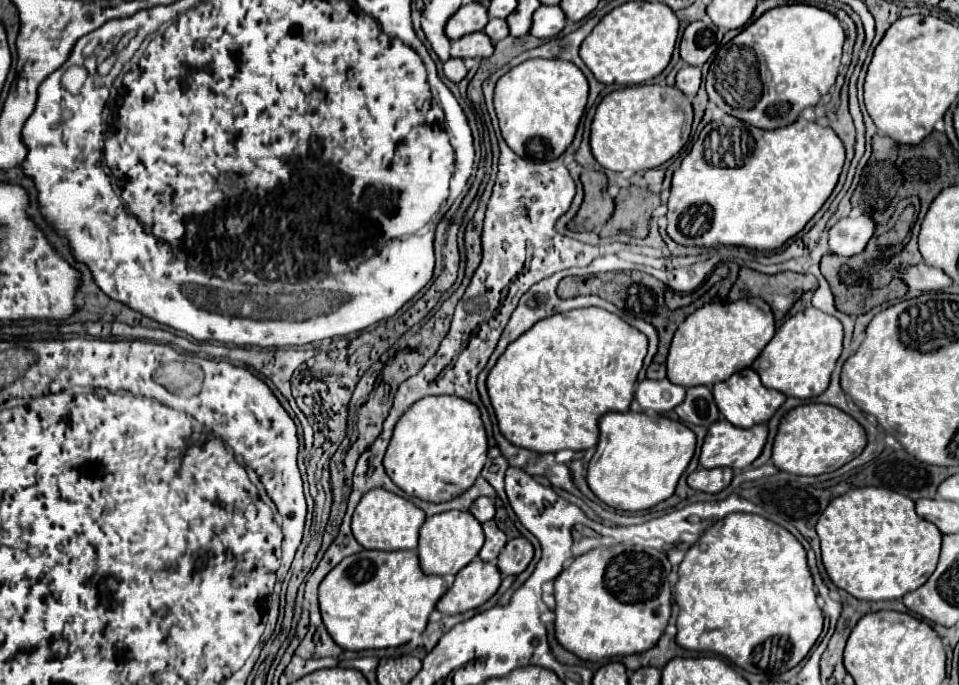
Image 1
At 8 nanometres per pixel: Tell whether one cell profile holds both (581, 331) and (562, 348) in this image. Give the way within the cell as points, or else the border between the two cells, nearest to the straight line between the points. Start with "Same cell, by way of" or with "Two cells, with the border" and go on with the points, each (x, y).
Same cell, by way of (569, 335)

